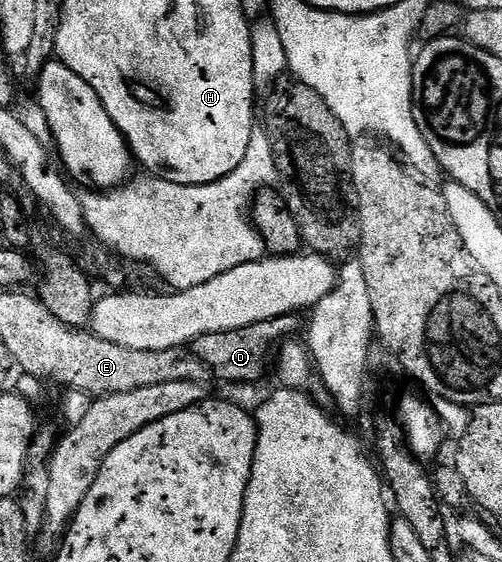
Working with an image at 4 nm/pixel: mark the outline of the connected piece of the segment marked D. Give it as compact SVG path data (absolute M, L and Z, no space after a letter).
M286 314L280 318L274 318L268 322L258 322L257 324L249 324L245 328L237 328L229 332L209 332L205 336L197 336L197 340L190 343L189 349L191 353L197 356L197 360L201 360L201 364L205 364L208 371L212 375L215 374L223 382L255 382L267 370L267 361L272 361L273 351L284 340L290 339L299 330L300 319L293 314Z

